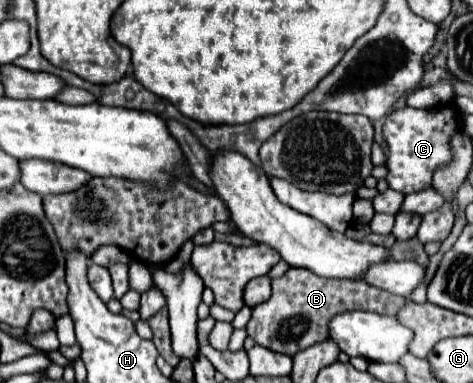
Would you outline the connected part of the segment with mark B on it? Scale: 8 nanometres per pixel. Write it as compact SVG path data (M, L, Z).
M290 268L282 278L272 280L272 296L270 300L252 308L252 318L248 322L248 336L256 340L256 344L270 348L280 354L296 356L300 350L328 340L330 336L330 320L336 314L348 310L370 310L382 312L388 316L396 316L406 304L406 298L390 294L382 288L376 288L364 280L328 280L320 278L306 268Z

